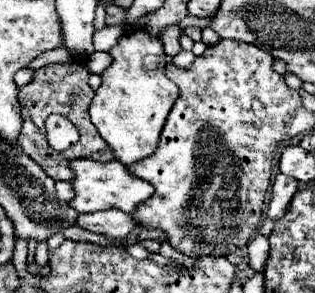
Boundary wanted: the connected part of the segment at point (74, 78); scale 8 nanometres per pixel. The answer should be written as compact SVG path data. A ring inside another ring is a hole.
M81 58L74 59L72 64L50 64L40 68L34 72L34 78L30 84L26 84L24 88L20 88L18 92L18 102L20 102L20 112L22 112L22 130L18 134L20 140L20 148L32 158L36 160L42 170L52 178L52 180L72 180L72 170L68 170L68 162L72 158L92 158L96 162L110 162L112 154L108 154L108 146L104 146L104 140L100 138L100 134L96 134L96 128L90 122L88 116L88 106L92 102L94 90L88 86L88 73L86 60ZM50 114L62 114L66 116L80 132L80 140L76 146L68 148L66 152L56 152L48 146L46 142L46 132L44 132L44 122Z

